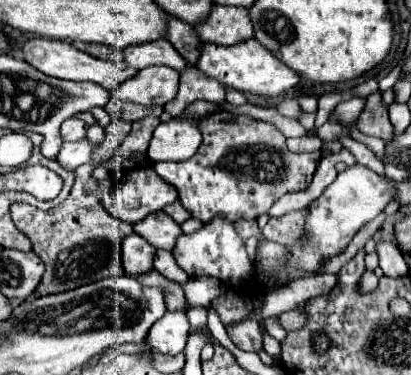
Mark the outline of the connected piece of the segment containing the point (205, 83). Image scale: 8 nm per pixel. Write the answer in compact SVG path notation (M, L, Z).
M193 66L193 70L189 70L189 74L181 74L179 94L173 102L165 104L163 110L171 116L177 116L195 100L207 100L207 102L213 102L223 108L225 106L225 86L221 86L219 82L213 82L211 78L205 78Z

